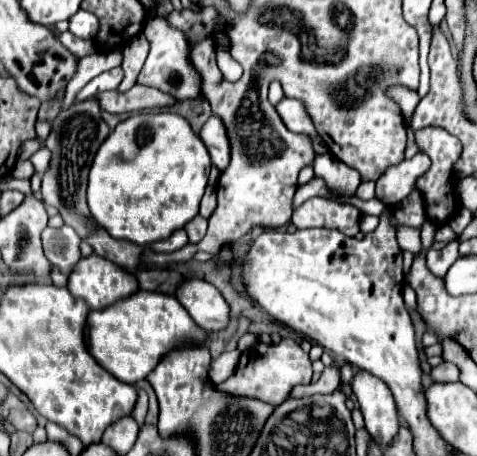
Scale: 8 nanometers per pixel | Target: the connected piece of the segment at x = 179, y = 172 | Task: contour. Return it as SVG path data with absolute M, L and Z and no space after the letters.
M139 111L139 113L133 113L125 121L117 123L117 127L107 135L107 139L101 143L101 147L99 147L95 159L93 159L93 165L91 165L91 171L89 171L89 189L87 189L89 211L95 217L95 221L109 231L111 237L129 239L129 241L145 247L149 243L155 243L155 241L161 241L161 239L169 237L175 229L181 229L187 221L191 221L197 215L199 201L201 201L201 197L205 193L205 185L207 185L207 177L209 177L209 167L211 167L211 159L209 159L207 147L203 145L201 137L191 129L191 125L189 125L189 121L185 117L181 117L177 113L171 113L171 111Z

